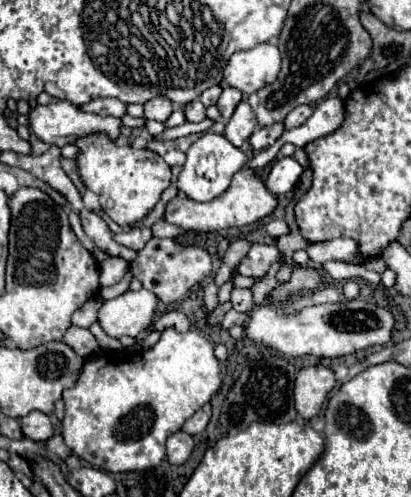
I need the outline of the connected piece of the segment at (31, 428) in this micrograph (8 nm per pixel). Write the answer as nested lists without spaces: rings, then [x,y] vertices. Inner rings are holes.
[[[31,412],[27,416],[21,418],[21,430],[25,438],[37,440],[37,442],[45,442],[53,436],[53,426],[47,414],[43,412]]]

